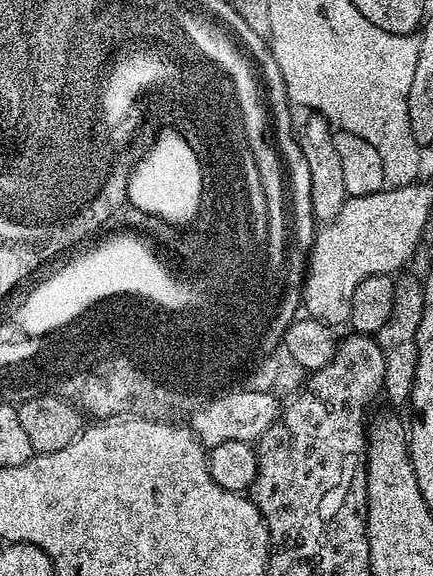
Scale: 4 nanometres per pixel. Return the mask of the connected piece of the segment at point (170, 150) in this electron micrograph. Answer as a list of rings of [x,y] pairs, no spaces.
[[[178,134],[157,137],[154,141],[154,151],[142,161],[142,166],[134,175],[131,193],[136,194],[138,204],[151,210],[151,217],[161,219],[166,224],[172,220],[185,221],[194,212],[198,198],[198,183],[192,173],[198,169],[189,145],[191,141]]]

